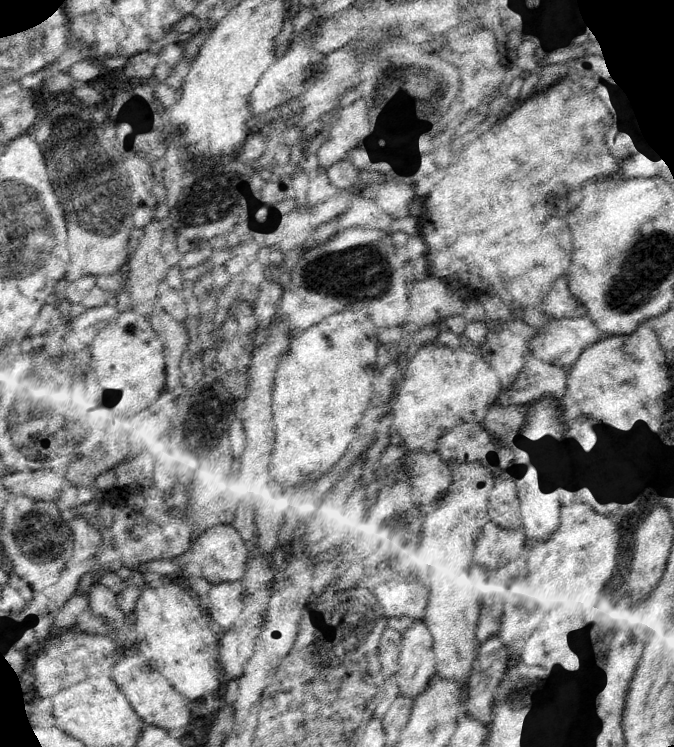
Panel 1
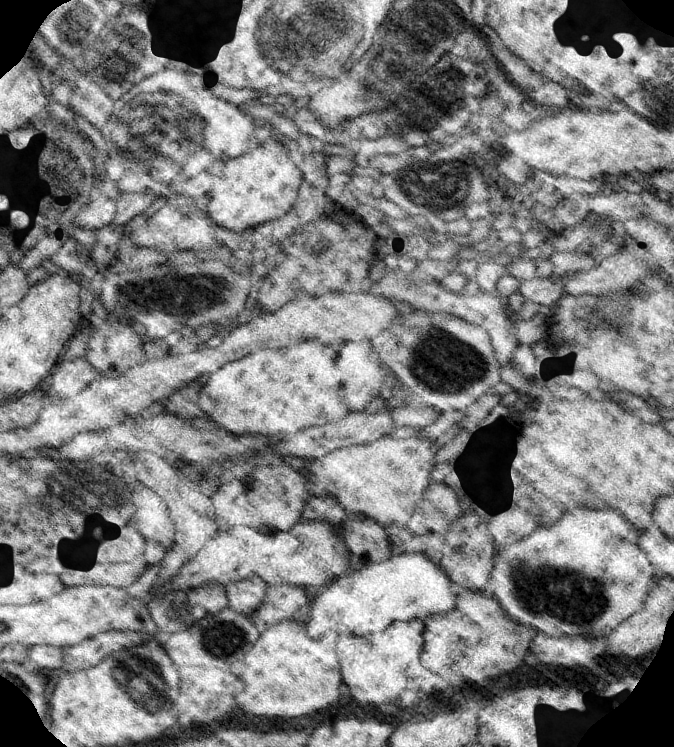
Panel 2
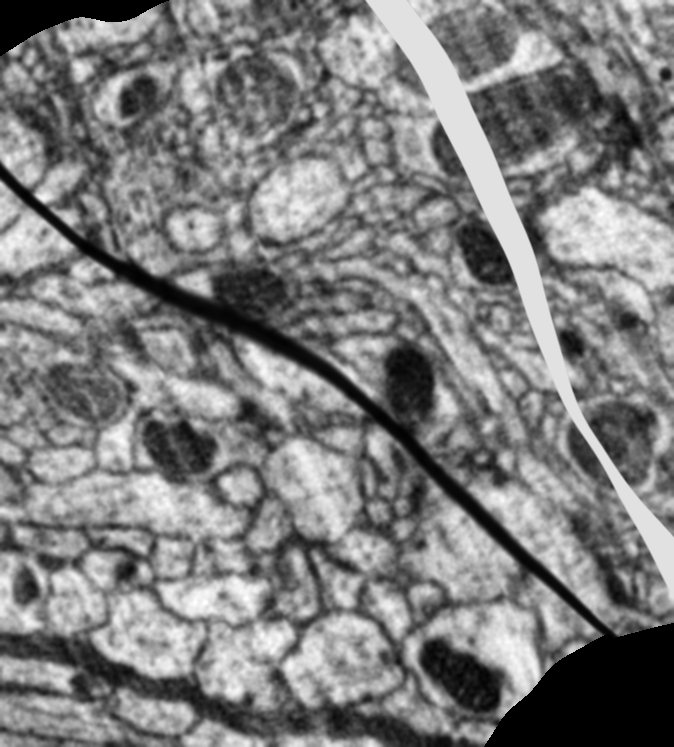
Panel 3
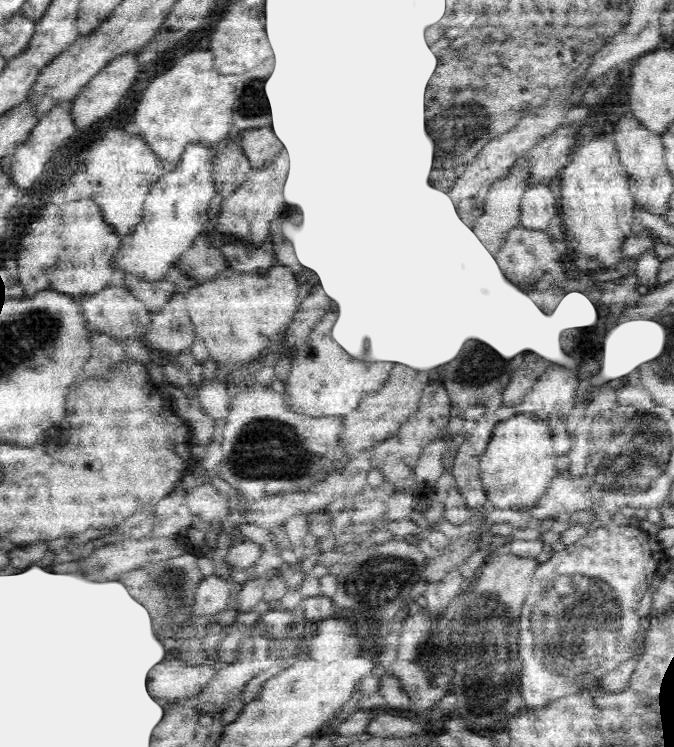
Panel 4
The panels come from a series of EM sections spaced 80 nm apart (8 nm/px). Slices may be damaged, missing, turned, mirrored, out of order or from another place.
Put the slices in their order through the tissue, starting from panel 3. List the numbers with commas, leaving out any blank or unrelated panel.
3, 1, 4, 2

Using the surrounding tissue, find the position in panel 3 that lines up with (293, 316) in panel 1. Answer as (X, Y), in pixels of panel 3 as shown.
(362, 357)

